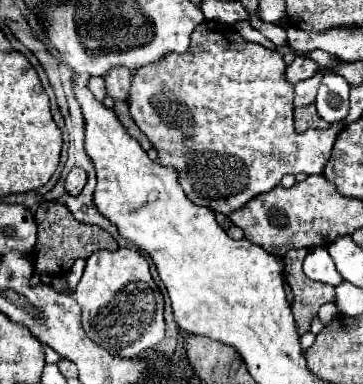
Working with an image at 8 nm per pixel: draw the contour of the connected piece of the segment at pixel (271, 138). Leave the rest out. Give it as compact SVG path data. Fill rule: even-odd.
M205 20L191 34L191 46L189 46L187 52L165 56L159 64L149 64L147 68L141 68L139 72L135 72L133 82L131 82L131 92L129 92L131 116L133 116L135 124L141 128L141 132L149 138L149 142L153 144L153 148L157 150L159 164L161 166L173 166L177 170L179 184L183 186L183 190L191 198L191 202L195 202L199 206L207 206L213 212L229 214L229 212L235 212L237 208L245 206L257 194L263 194L263 192L269 192L271 188L275 188L285 174L295 174L295 176L297 174L307 174L307 176L311 176L311 174L321 174L323 172L323 168L325 168L325 164L327 164L327 160L331 156L335 138L339 134L339 122L335 122L327 130L307 130L303 134L297 134L295 128L293 128L293 108L291 108L293 84L287 84L287 80L283 76L285 68L287 66L283 62L283 56L277 50L267 50L261 44L255 44L255 42L245 40L243 36L239 36L239 32L235 30L235 26Z

